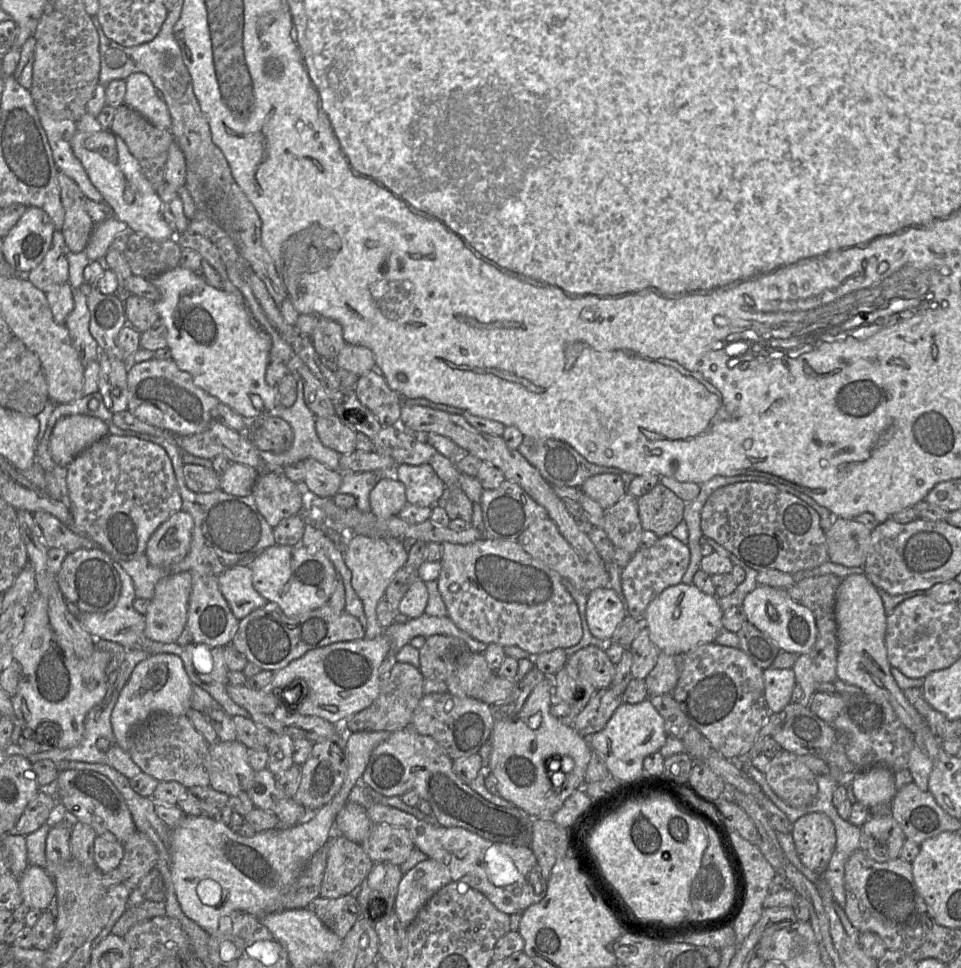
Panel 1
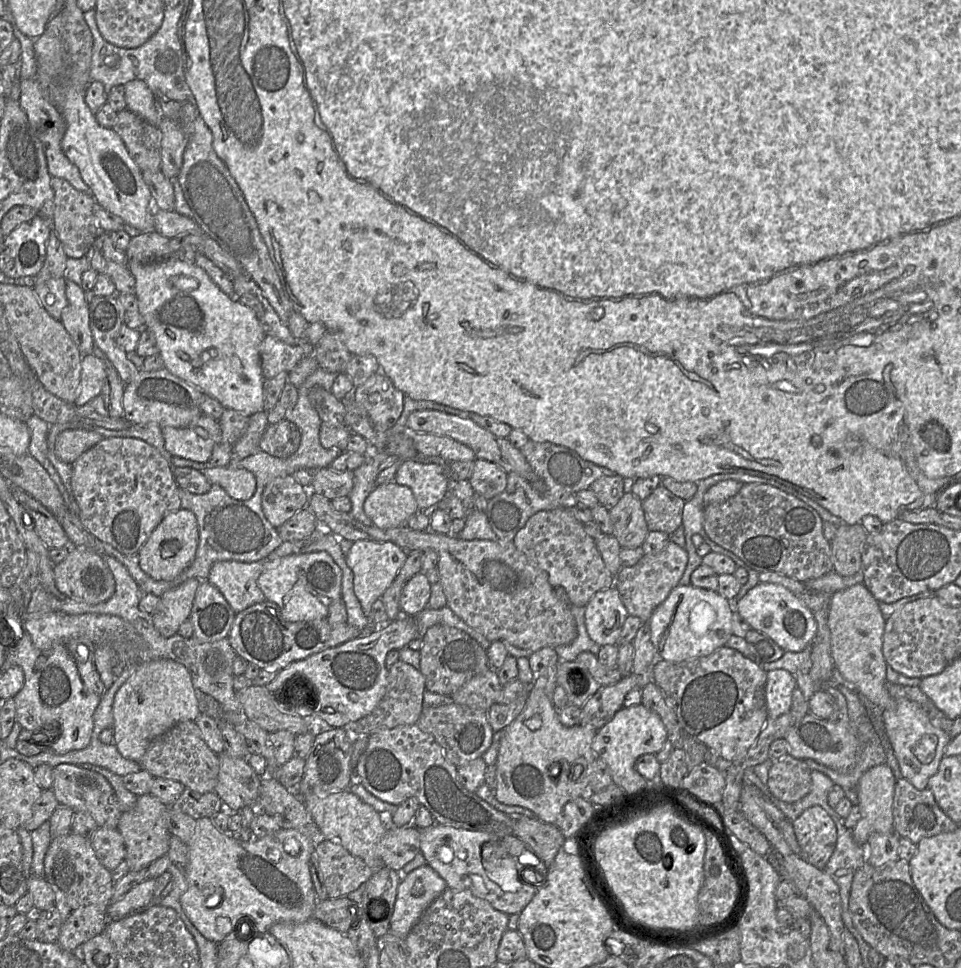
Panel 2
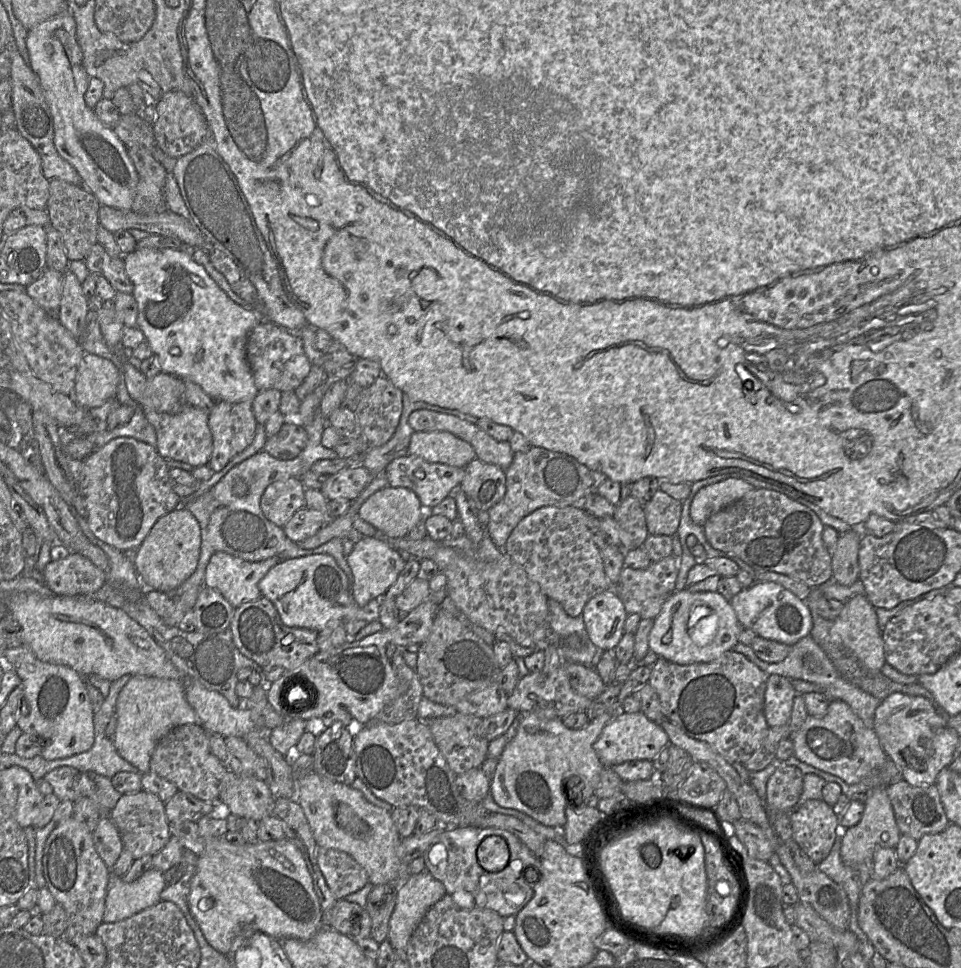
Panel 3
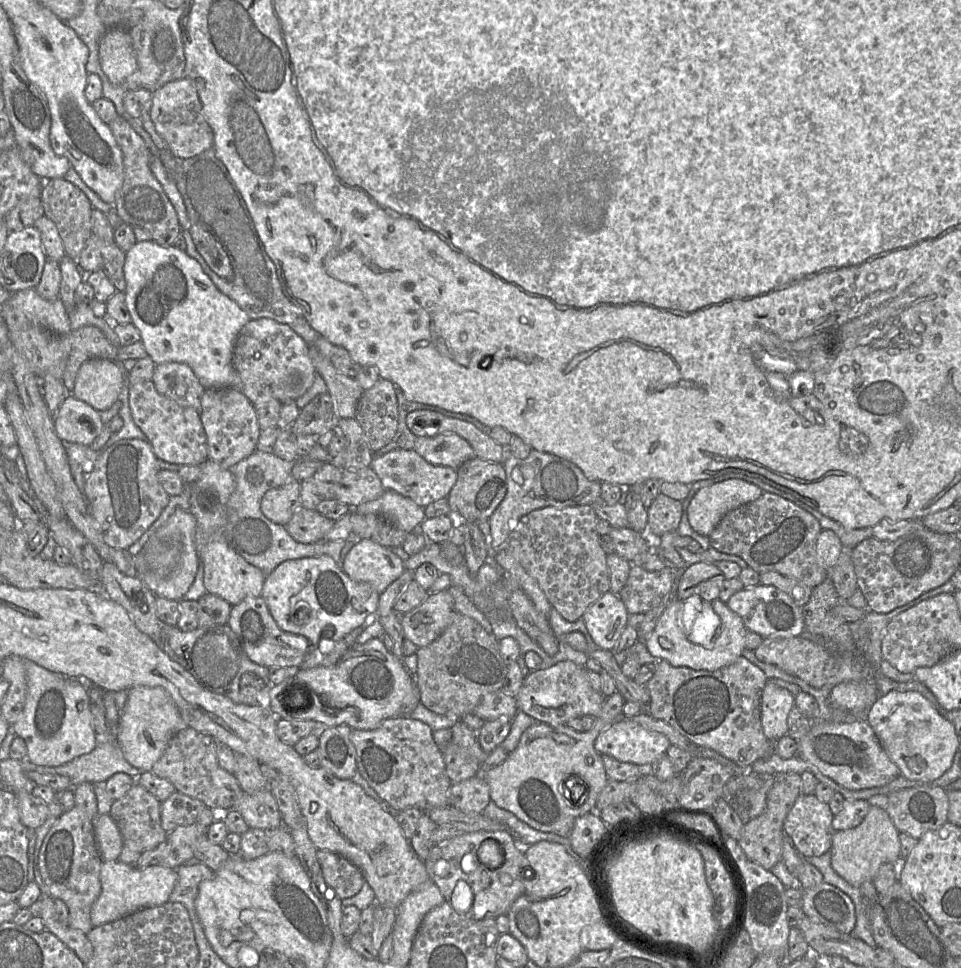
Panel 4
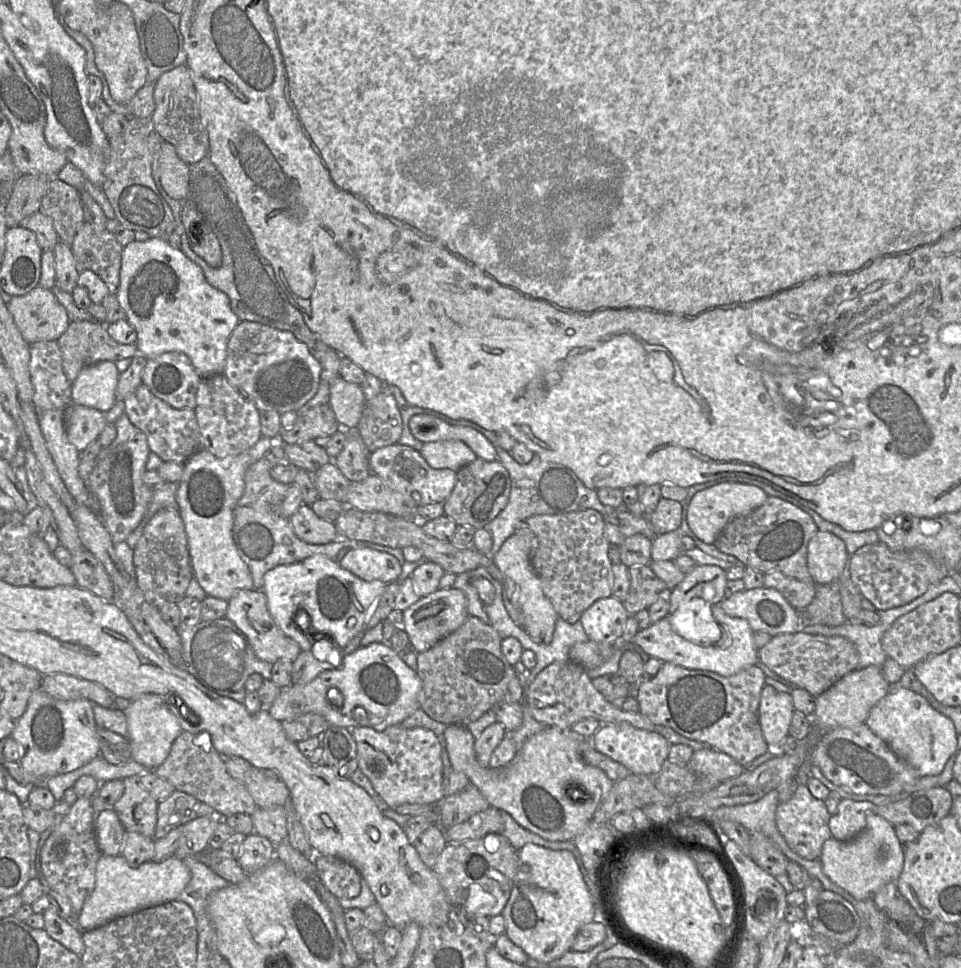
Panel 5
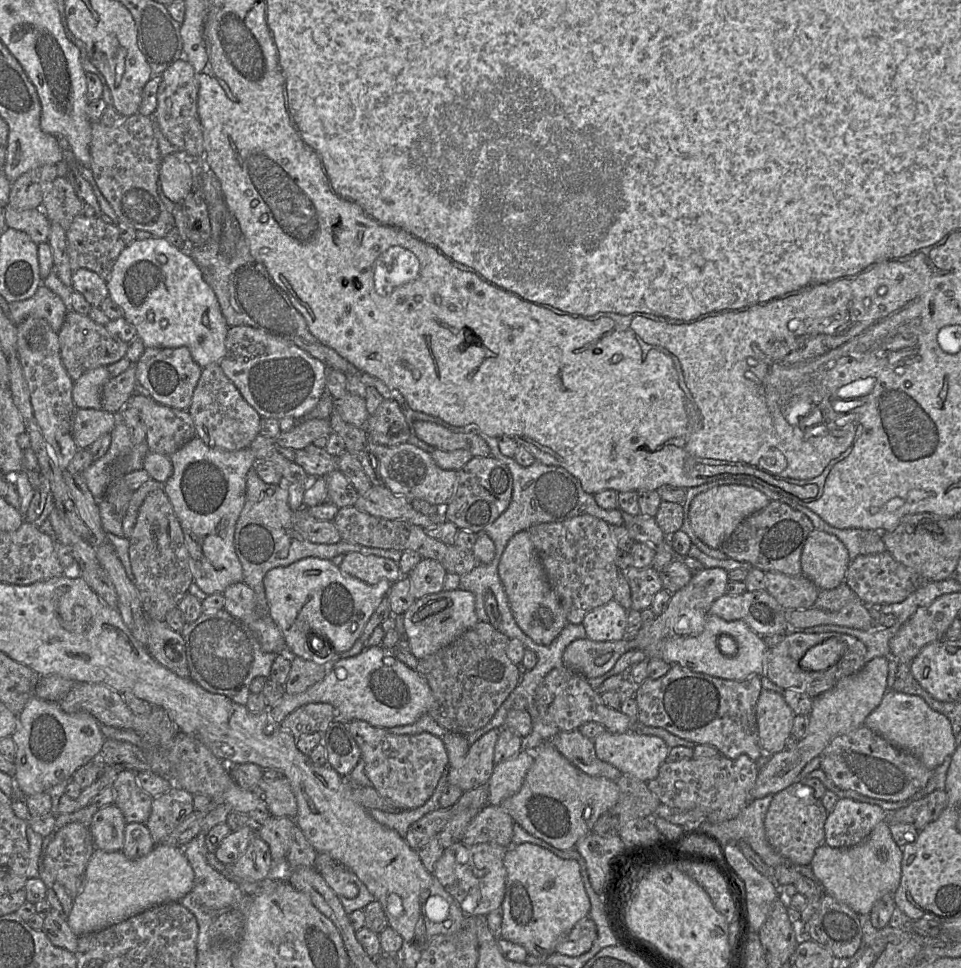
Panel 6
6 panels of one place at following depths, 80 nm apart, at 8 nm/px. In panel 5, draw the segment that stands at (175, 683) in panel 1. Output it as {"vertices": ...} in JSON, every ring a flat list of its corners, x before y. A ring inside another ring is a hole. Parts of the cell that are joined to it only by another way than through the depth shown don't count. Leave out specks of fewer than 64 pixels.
{"vertices":[[147,693,131,700,123,711,127,721,131,758,148,770,155,770,167,756,174,740,182,732,178,719,169,710,163,698,157,694]]}

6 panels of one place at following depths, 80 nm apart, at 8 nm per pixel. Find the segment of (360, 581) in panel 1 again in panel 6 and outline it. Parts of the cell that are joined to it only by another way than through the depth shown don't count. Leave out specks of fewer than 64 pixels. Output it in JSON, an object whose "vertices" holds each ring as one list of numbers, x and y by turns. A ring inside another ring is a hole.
{"vertices":[[358,552,345,554,338,567,342,572,370,585,377,584,381,580,394,583,402,576,395,561]]}

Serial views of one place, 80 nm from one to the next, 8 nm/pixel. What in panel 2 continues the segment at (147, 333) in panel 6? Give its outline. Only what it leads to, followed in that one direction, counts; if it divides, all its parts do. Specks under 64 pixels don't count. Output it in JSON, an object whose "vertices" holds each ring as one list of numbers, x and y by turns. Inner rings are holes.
{"vertices":[[176,256,150,263,127,263,129,271,135,278,135,296,138,301,139,312,145,320,147,329,150,329,156,338,159,353,163,358,164,367,173,375,188,382,203,394,217,400,225,409,231,409,240,414,250,417,258,412,264,411,263,384,264,376,262,372,262,362,260,347,266,336,255,312,239,301,232,300,227,296,209,277,207,272,195,263,182,261]]}

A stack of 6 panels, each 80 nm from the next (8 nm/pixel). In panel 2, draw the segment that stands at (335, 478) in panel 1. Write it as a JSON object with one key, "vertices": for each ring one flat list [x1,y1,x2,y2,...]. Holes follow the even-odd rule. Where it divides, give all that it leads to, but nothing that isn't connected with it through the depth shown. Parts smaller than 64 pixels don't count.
{"vertices":[[320,468,314,471,314,479,310,488,306,488,310,493,324,496,328,500,348,496,353,488,353,471,334,471,330,468]]}

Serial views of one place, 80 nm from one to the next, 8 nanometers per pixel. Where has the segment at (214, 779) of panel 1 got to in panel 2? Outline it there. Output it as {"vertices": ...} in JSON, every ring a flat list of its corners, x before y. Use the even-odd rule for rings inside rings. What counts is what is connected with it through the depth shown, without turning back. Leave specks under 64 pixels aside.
{"vertices":[[225,752,218,755,218,757,220,768,214,792,228,806,228,811,237,812,245,806,251,806,255,811,261,777,251,768,247,759,233,757]]}

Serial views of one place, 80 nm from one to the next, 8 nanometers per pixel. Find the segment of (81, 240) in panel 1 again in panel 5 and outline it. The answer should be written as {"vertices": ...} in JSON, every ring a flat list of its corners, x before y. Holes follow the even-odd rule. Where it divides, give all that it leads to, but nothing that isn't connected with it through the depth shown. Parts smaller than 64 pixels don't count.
{"vertices":[[51,177,40,211,51,218,60,241,71,247,75,235,85,223,79,191,57,177]]}

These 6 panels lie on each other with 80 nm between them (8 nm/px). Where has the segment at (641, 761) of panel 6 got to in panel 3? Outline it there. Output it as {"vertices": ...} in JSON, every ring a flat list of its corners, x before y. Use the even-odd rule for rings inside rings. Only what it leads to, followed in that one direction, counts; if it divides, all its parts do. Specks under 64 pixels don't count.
{"vertices":[[642,712,620,713,602,730,593,748,603,766,613,767,627,761,653,760,656,755,670,744,669,737,663,728,649,720]]}

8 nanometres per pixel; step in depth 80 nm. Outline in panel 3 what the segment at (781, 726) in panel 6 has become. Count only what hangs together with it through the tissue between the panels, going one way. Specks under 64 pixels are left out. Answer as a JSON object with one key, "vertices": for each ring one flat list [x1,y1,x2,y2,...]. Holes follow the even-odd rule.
{"vertices":[[777,674,769,675,765,690,764,715,770,728,789,723,797,694,791,680]]}

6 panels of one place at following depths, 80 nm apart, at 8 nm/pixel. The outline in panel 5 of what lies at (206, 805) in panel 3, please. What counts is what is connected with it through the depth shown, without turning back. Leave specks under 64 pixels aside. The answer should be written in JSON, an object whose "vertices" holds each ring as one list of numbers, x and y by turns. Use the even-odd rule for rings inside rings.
{"vertices":[[174,790,168,798,158,802,154,840,161,839,173,829,196,819,197,802,193,796,178,790]]}

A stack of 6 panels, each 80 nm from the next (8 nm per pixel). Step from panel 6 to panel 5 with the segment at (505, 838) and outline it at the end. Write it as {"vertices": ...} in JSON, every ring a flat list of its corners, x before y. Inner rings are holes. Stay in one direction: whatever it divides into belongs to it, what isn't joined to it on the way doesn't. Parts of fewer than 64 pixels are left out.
{"vertices":[[489,807,472,816,469,820,443,831,446,843,461,843,465,840,484,838,487,834,500,834,504,822,499,809]]}

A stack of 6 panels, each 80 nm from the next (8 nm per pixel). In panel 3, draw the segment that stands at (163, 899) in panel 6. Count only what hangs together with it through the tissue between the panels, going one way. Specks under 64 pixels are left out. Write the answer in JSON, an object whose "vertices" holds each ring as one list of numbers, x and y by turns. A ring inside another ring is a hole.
{"vertices":[[153,868,133,882,123,881,110,869,103,923,124,920,157,904,165,887,163,873]]}

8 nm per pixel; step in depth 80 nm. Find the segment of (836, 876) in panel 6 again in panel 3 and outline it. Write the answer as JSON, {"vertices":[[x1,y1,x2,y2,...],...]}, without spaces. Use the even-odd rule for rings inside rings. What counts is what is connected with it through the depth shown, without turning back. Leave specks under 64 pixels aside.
{"vertices":[[887,787,870,789,864,797,864,812,861,820,844,830,841,844,841,860,846,866,871,864,877,848,896,848,901,832,897,826]]}

